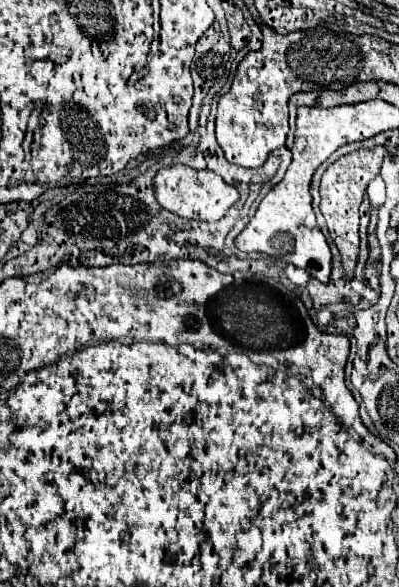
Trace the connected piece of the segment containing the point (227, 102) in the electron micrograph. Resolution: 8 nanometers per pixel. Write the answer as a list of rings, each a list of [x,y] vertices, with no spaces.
[[[263,26],[263,46],[257,52],[249,52],[237,66],[237,74],[233,78],[231,90],[219,98],[219,108],[217,108],[217,124],[215,124],[215,134],[217,142],[225,152],[225,158],[237,166],[247,166],[247,168],[259,168],[267,162],[269,154],[285,144],[287,138],[287,102],[295,92],[305,90],[317,90],[317,80],[301,80],[297,72],[293,72],[289,64],[289,34],[277,34],[269,28]]]

